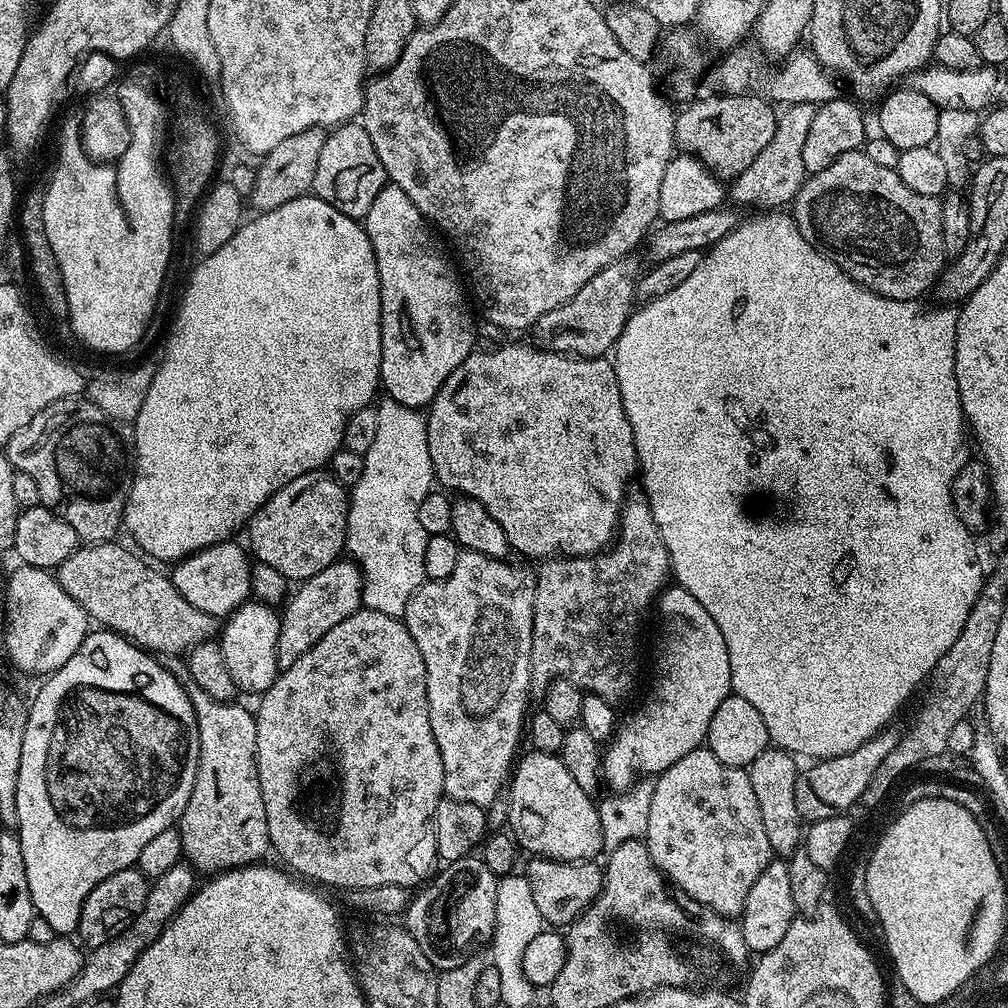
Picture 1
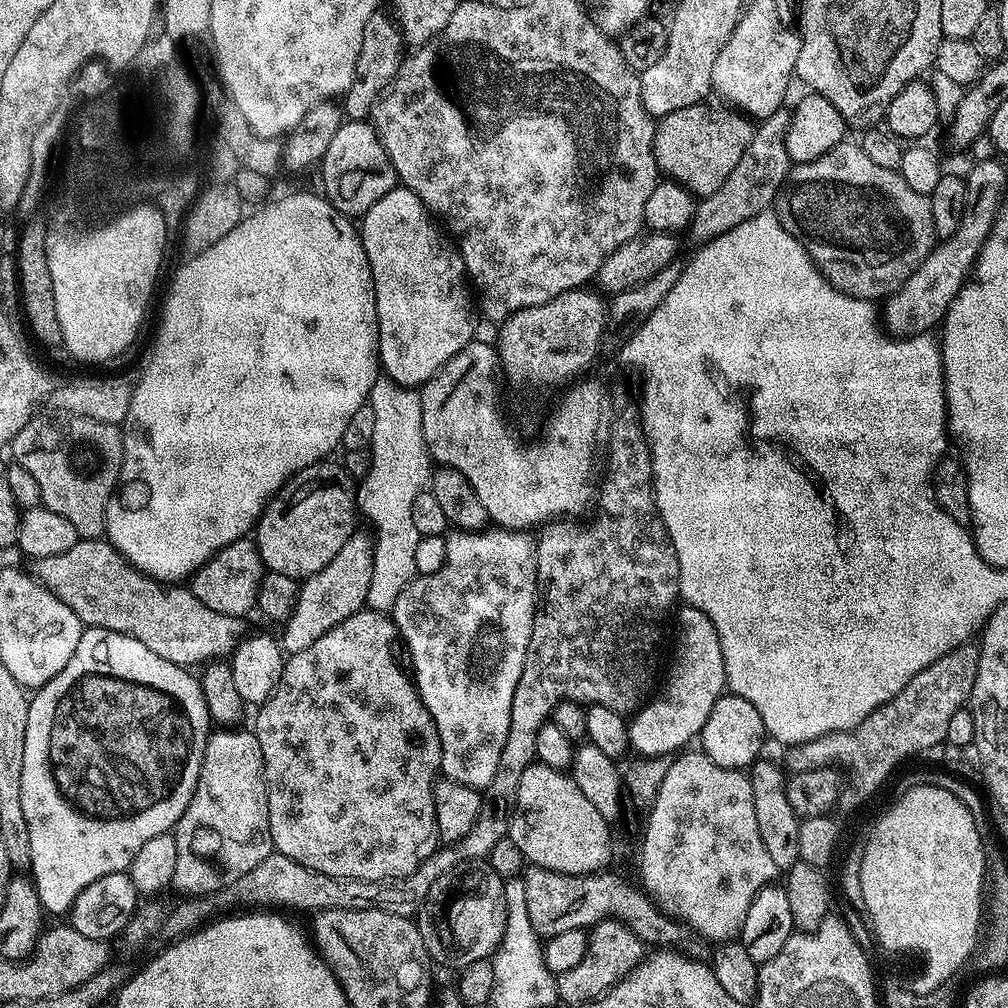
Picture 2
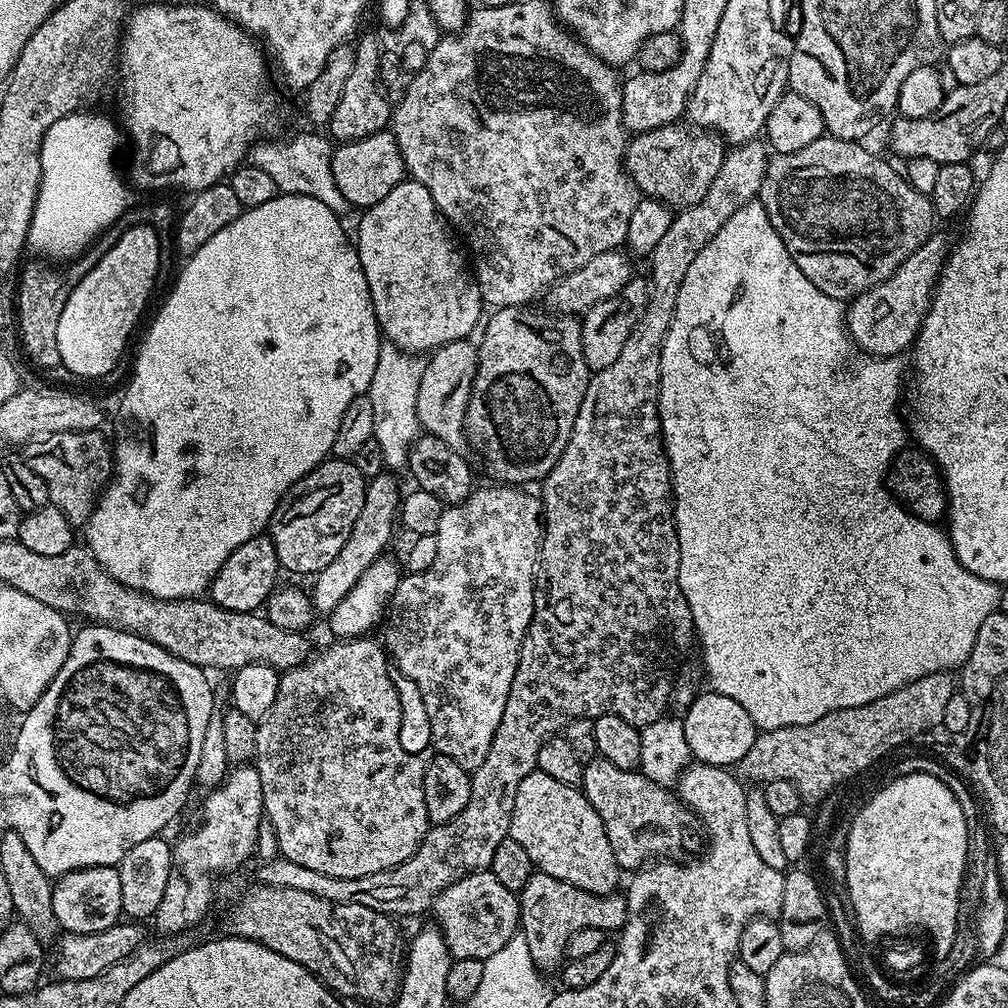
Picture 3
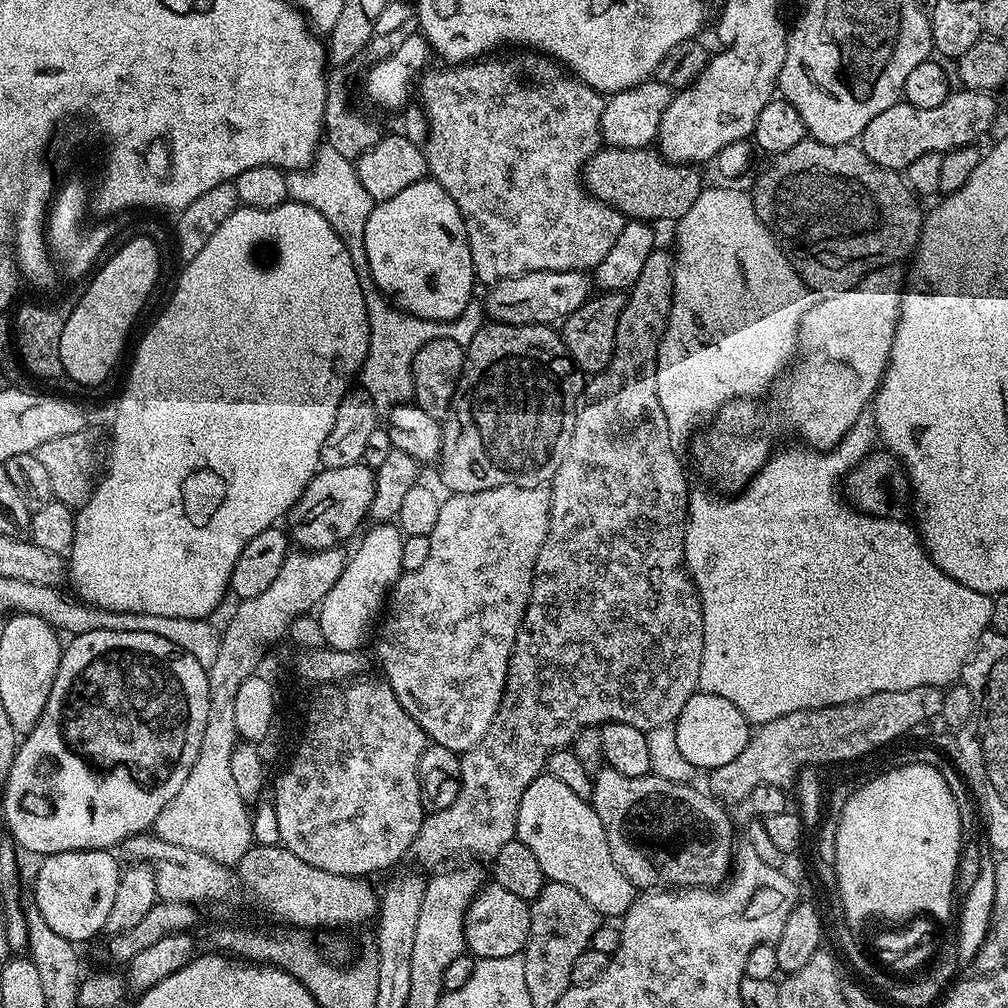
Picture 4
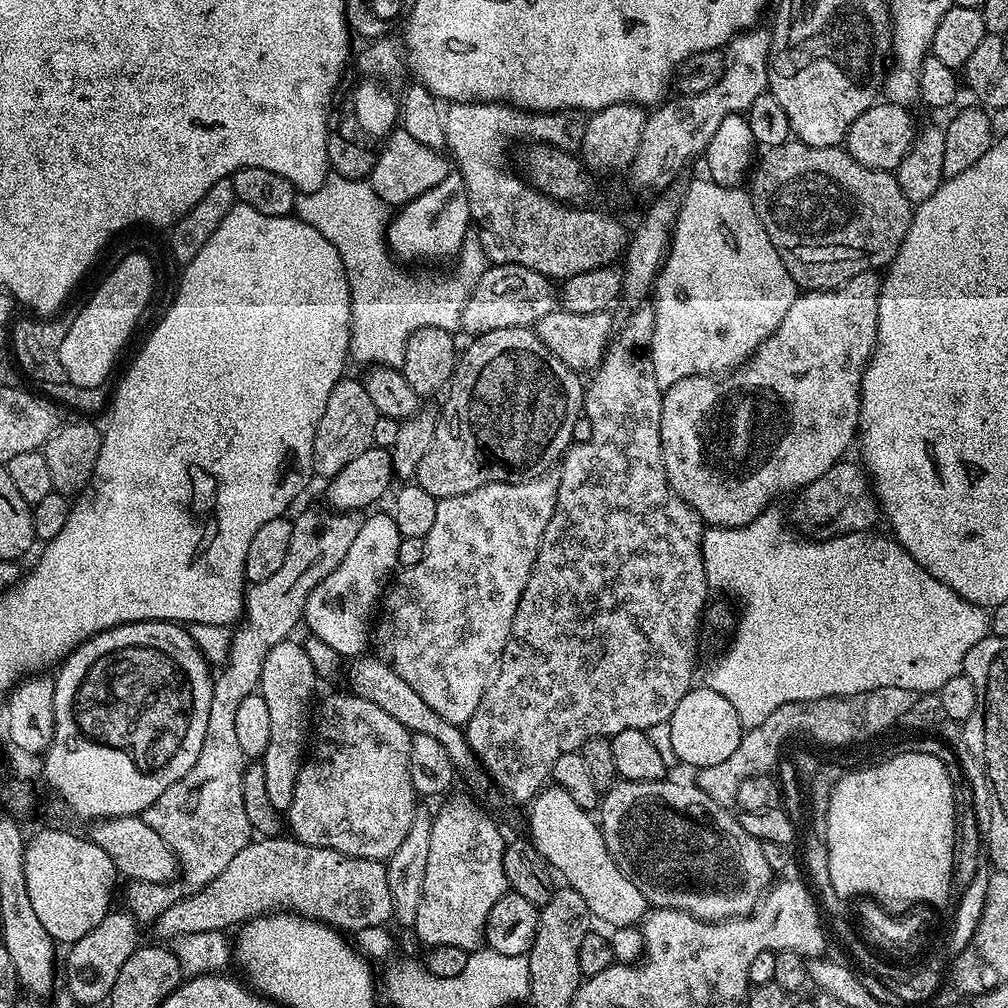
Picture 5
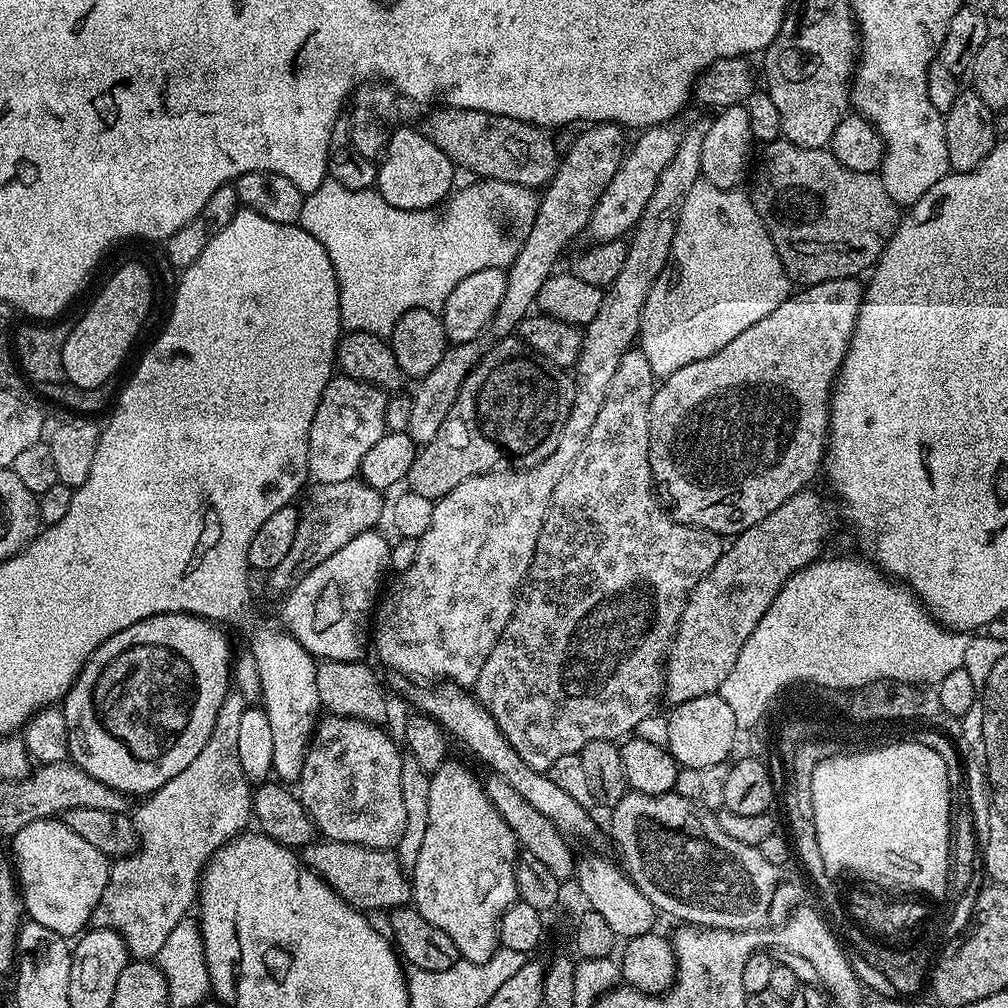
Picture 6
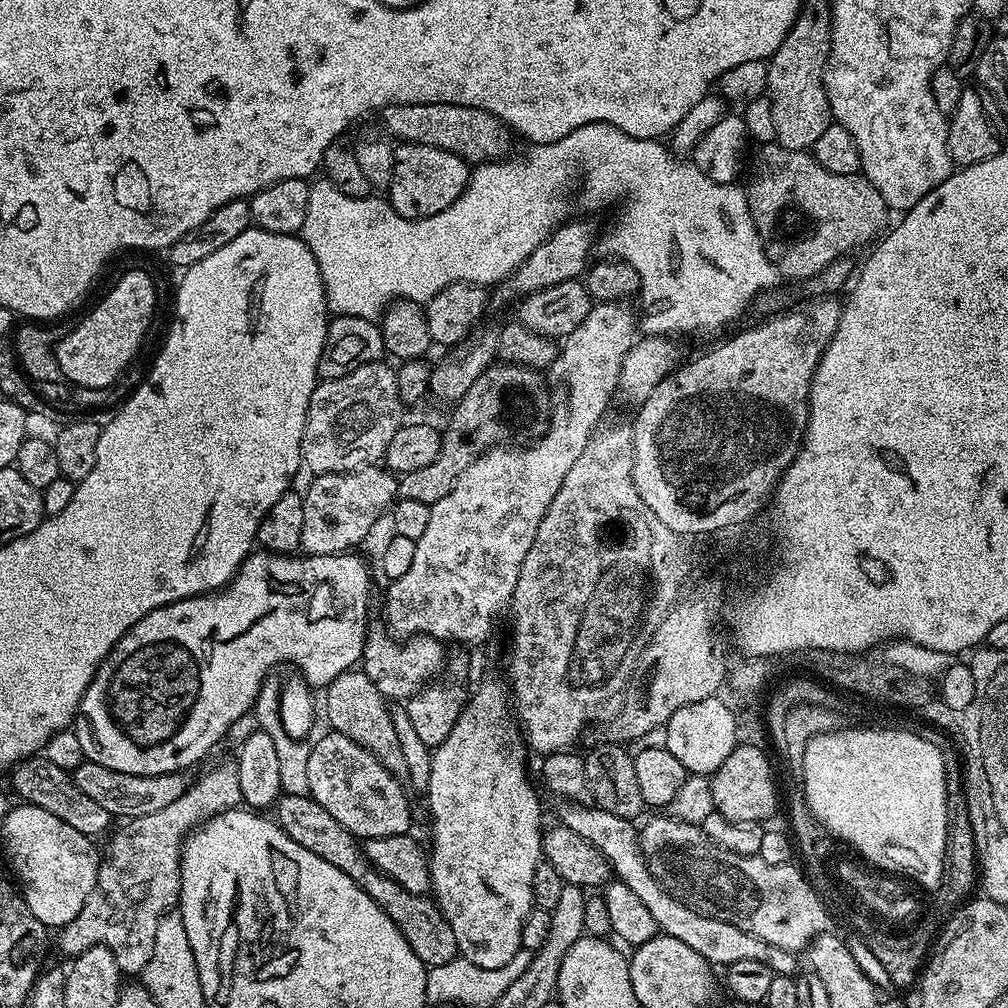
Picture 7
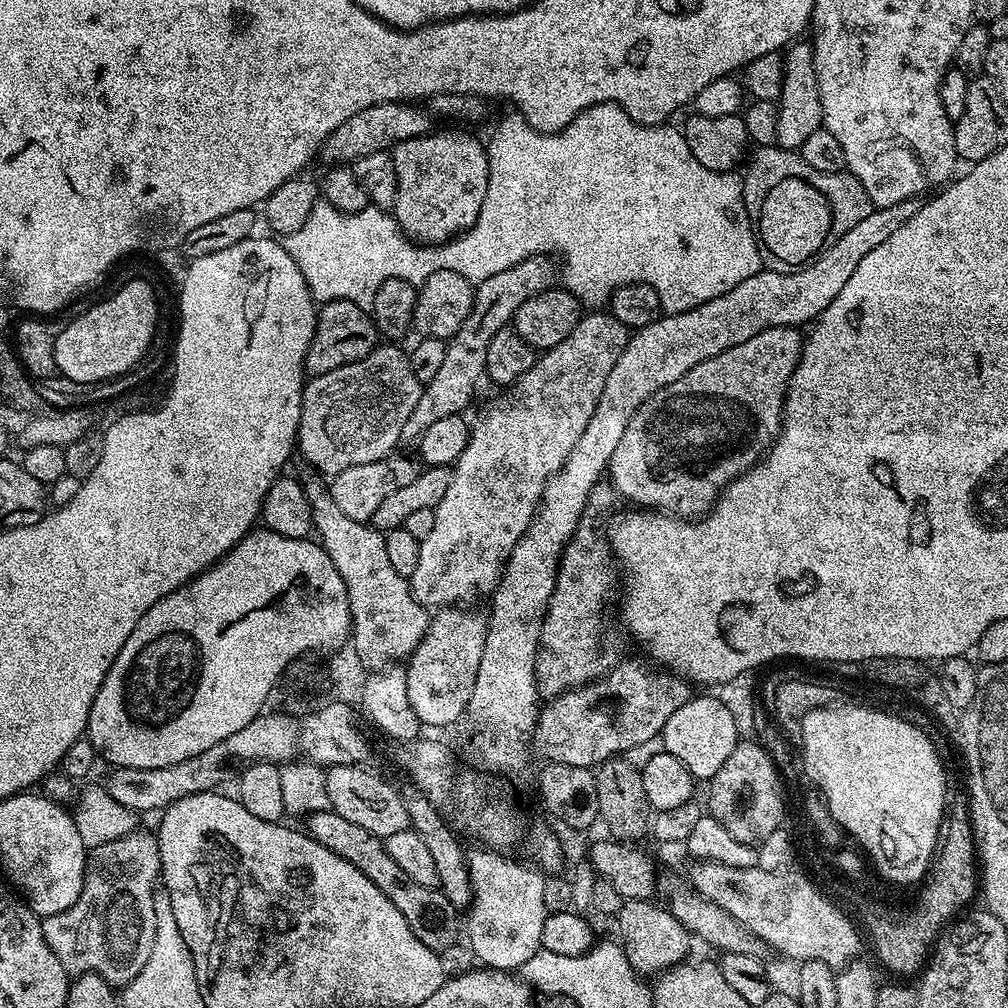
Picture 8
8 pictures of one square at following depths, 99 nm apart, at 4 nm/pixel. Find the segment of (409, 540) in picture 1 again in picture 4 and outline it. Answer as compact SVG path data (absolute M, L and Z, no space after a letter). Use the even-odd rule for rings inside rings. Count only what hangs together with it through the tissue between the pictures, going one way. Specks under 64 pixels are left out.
M365 291L366 310L368 311L368 321L370 322L370 338L372 346L364 359L364 367L360 370L359 377L362 379L362 387L368 391L370 398L376 404L377 409L381 413L388 414L397 406L411 401L412 394L412 363L418 354L418 350L422 350L422 346L426 346L428 340L459 340L467 342L474 338L474 334L478 334L478 330L483 328L486 320L483 315L472 316L473 314L465 314L459 316L456 320L418 320L415 316L409 316L408 313L400 311L399 308L393 306L385 297L381 296L379 291Z

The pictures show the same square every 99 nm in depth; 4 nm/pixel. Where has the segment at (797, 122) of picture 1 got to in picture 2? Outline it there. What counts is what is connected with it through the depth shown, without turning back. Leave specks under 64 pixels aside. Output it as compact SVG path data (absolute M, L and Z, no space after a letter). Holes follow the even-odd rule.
M784 110L763 117L755 125L742 158L738 158L738 166L730 170L730 178L726 178L726 182L722 182L722 186L718 186L714 194L703 197L697 203L690 225L690 233L692 232L697 245L708 244L714 238L726 234L726 230L734 230L734 226L754 218L754 214L773 207L776 193L784 185L790 167L784 145L788 117L789 113Z

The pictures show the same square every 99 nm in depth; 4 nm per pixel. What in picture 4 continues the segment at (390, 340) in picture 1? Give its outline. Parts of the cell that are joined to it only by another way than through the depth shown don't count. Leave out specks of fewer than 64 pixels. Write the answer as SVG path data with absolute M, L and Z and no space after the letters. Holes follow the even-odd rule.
M431 178L419 180L414 182L414 186L406 186L406 190L394 194L394 198L386 198L373 203L370 218L366 218L364 249L368 259L367 275L372 276L373 282L377 284L373 285L378 289L380 295L391 301L400 311L408 313L409 316L415 316L418 320L443 320L445 322L456 320L469 311L468 303L472 300L472 287L477 287L478 281L470 258L470 242L466 234L466 222L462 222L462 214L458 210L458 206L454 206L454 198L450 198L450 194L446 194L446 190L442 190L442 186L437 180Z

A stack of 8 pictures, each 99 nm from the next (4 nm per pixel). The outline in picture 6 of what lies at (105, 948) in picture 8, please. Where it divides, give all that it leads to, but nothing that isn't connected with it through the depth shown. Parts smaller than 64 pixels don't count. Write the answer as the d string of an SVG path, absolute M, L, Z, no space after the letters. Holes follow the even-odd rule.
M237 690L229 691L228 697L218 706L218 714L214 718L214 730L210 730L210 738L206 738L206 746L194 757L194 762L182 770L182 774L174 774L166 786L151 793L131 813L132 824L136 827L138 847L131 856L121 856L111 861L108 870L106 890L102 890L102 898L94 910L91 923L98 928L109 928L124 939L128 947L129 957L133 960L155 961L162 950L170 930L182 922L184 916L193 911L200 891L200 875L208 859L225 844L231 844L253 819L252 793L253 785L242 770L242 762L238 759L238 730L242 722L242 714L246 703Z

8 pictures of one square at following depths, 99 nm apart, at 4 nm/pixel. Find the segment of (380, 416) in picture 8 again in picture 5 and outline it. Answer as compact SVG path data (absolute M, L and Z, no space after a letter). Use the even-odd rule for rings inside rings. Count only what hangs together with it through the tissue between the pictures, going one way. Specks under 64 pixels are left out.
M359 379L339 380L326 402L324 413L314 434L313 473L317 477L331 478L339 474L348 462L354 462L354 458L358 458L358 454L362 454L372 444L377 415L374 402L370 402L370 394L366 394L364 385Z

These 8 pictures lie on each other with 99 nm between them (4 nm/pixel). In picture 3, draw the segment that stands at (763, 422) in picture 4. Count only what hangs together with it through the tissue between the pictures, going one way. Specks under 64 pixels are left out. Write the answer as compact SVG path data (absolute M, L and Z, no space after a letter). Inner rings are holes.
M940 230L933 231L924 245L914 250L914 254L910 254L910 258L906 258L906 262L902 262L894 274L890 274L890 278L878 282L878 286L866 290L847 305L848 332L859 351L869 356L900 356L915 345L916 335L920 333L932 304L932 293L936 290L949 251L950 240L948 244Z

